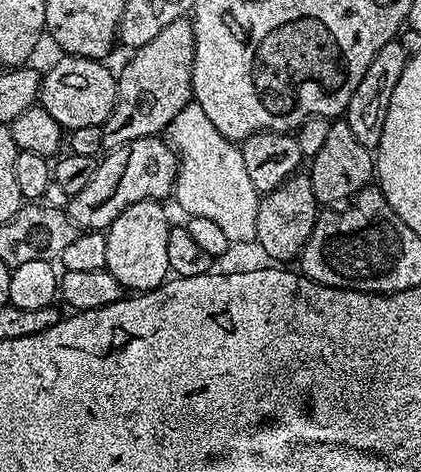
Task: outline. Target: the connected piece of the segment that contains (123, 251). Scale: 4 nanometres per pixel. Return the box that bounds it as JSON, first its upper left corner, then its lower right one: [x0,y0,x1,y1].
[104,200,171,294]

